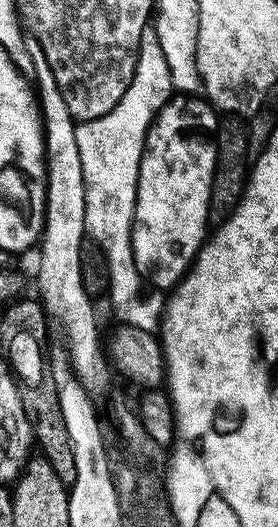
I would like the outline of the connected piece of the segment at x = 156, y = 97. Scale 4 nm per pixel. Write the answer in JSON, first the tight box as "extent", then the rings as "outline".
{"extent":[76,30,174,140],"outline":[[[147,30],[142,34],[142,45],[138,51],[136,70],[132,74],[132,82],[128,90],[124,90],[124,98],[112,106],[112,114],[104,114],[100,118],[92,118],[92,126],[86,130],[82,123],[76,127],[76,140],[146,140],[155,116],[171,99],[174,90],[169,76],[169,68],[158,46],[156,33]]]}

